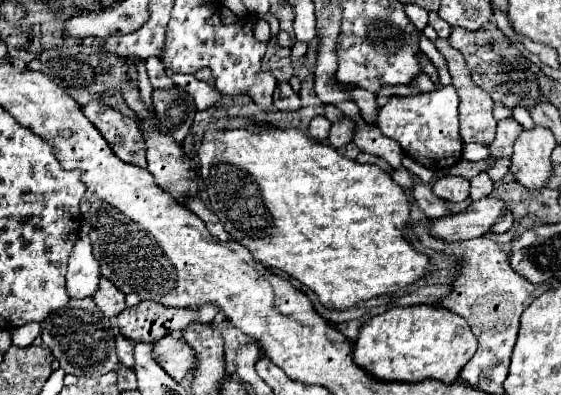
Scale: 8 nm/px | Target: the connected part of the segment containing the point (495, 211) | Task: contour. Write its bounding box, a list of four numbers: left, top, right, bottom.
[432,196,510,242]

